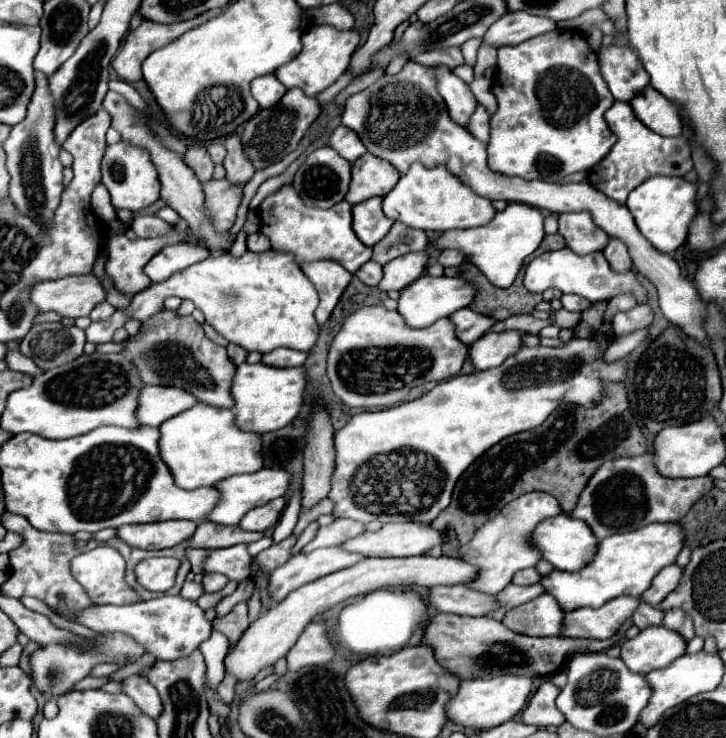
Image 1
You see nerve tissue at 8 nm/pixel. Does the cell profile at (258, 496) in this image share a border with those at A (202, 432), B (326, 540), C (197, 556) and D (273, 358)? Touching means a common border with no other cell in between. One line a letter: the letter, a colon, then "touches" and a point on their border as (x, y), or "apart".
A: touches (238, 474)
B: apart
C: apart
D: apart

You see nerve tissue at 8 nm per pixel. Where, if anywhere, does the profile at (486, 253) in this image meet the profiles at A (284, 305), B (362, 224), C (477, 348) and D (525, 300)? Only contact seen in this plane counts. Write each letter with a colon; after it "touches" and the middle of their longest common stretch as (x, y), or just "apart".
A: apart
B: apart
C: apart
D: touches (488, 279)

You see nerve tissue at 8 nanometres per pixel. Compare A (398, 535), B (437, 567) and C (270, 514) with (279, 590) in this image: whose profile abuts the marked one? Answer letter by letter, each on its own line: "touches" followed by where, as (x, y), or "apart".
A: touches (353, 551)
B: touches (316, 579)
C: apart

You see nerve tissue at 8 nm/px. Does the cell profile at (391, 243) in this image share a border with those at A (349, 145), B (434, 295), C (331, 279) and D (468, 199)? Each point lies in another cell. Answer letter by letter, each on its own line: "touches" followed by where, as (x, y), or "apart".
A: apart
B: apart
C: apart
D: touches (409, 226)

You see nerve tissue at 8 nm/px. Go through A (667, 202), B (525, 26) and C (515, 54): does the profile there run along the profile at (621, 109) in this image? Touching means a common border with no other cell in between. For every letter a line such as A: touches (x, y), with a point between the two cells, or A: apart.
A: touches (649, 178)
B: apart
C: touches (611, 131)

